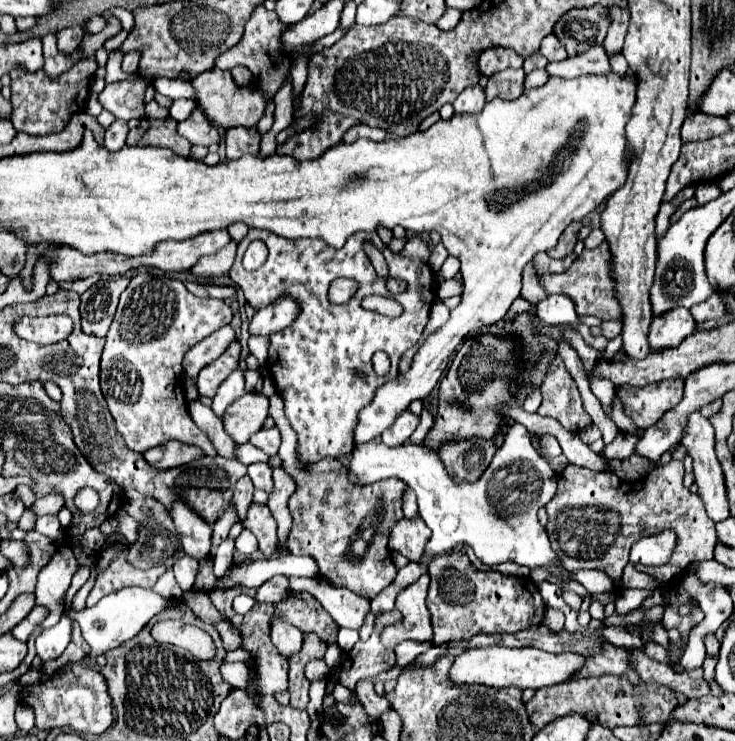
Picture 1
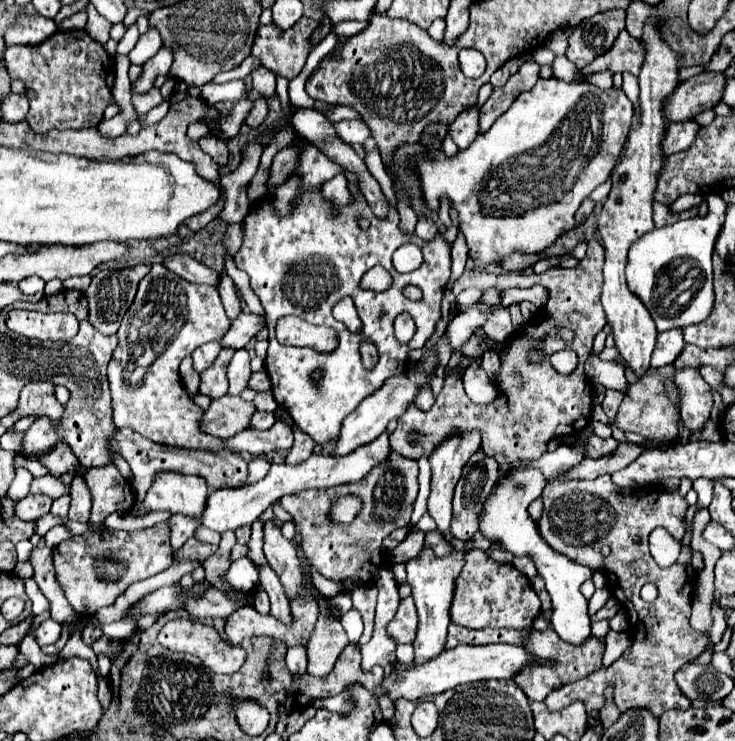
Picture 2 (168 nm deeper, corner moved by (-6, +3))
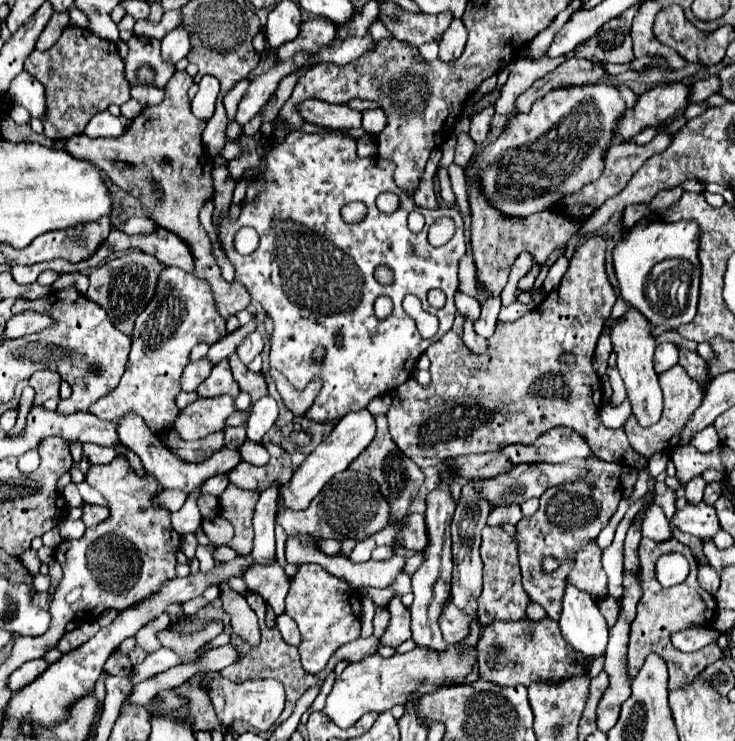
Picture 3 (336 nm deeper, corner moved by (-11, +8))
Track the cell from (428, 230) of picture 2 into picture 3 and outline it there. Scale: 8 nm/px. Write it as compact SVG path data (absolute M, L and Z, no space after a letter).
M440 148L432 150L432 154L428 158L428 164L424 168L424 174L420 178L420 186L416 188L416 194L414 194L414 202L420 208L436 208L438 206L436 196L434 196L434 174L436 174L440 158L442 158Z

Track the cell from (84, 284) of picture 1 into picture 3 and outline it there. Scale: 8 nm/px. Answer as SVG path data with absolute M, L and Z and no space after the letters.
M70 272L70 274L60 274L58 280L52 284L54 290L62 290L62 288L76 288L82 294L86 294L88 290L88 276L80 274L80 272Z

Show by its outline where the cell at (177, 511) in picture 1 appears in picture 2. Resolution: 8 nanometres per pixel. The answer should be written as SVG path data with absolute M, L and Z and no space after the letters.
M161 473L155 477L147 497L137 501L129 511L133 517L147 515L151 511L181 513L201 519L207 505L207 483L203 477Z

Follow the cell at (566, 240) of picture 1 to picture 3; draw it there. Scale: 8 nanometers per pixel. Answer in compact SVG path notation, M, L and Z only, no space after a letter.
M534 263L530 272L528 272L528 274L526 274L518 282L518 289L520 289L522 292L528 292L532 288L536 278L538 277L540 270L540 266Z

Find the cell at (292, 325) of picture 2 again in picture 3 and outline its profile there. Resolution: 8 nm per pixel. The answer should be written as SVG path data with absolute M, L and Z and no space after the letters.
M270 368L268 370L268 376L270 376L270 380L274 380L276 390L280 392L284 404L288 406L288 410L290 410L294 416L304 416L306 410L312 406L314 398L318 396L318 392L316 392L316 390L320 388L318 382L312 382L308 388L304 388L302 392L298 392L296 388L292 388L290 382L286 382L286 378L276 369Z

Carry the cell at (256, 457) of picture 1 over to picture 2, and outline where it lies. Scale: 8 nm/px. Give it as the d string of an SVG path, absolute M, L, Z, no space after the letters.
M153 265L141 279L137 295L117 331L119 345L113 351L107 377L113 397L113 421L143 437L185 449L221 449L223 439L203 431L203 409L195 405L183 387L179 365L193 349L227 333L229 321L217 287L193 285L179 279L163 265Z

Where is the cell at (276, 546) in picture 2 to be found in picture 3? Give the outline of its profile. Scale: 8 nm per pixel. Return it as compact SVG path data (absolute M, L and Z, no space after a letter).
M302 564L298 574L290 584L290 592L286 596L286 614L294 618L300 628L302 644L300 644L300 658L302 668L310 674L318 674L328 658L344 644L356 640L360 636L360 602L358 588L350 586L348 582L328 574L318 564Z

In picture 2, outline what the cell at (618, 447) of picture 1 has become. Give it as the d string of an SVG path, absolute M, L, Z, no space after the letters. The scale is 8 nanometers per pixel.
M591 435L589 445L587 445L587 457L599 459L599 457L603 457L603 455L609 455L609 453L615 451L617 447L619 447L619 441L613 439L613 437L601 439L601 437L597 437L597 435Z

